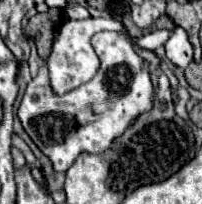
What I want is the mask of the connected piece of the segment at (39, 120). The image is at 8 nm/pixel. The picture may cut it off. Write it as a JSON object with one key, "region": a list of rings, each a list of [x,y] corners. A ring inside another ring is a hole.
{"region":[[[97,32],[91,38],[91,46],[99,56],[101,66],[87,84],[57,96],[49,84],[47,60],[43,60],[37,78],[29,82],[17,110],[25,132],[51,158],[55,172],[67,172],[81,152],[105,152],[133,120],[153,108],[155,88],[149,76],[149,62],[135,52],[127,34]]]}

